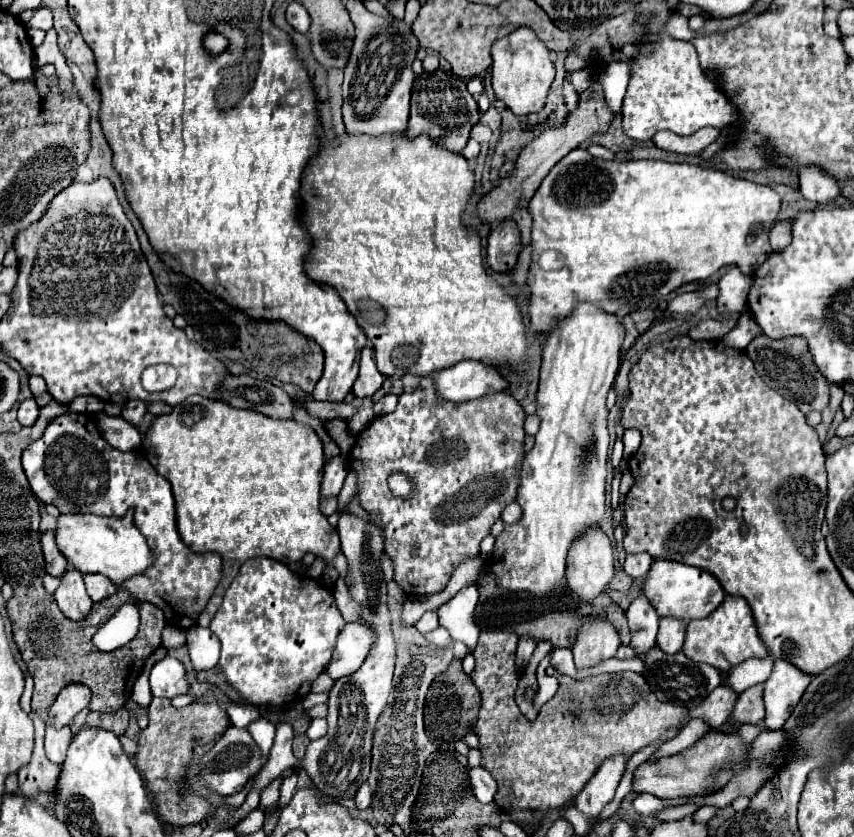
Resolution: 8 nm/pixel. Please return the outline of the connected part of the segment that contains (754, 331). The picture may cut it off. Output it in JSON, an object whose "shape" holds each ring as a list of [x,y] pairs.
{"shape":[[[741,315],[735,329],[731,333],[725,335],[725,343],[729,347],[735,347],[735,349],[745,349],[757,335],[761,335],[761,327],[757,325],[757,321],[751,317],[751,315]]]}

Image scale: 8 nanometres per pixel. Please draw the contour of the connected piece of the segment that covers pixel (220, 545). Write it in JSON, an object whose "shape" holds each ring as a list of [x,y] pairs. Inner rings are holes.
{"shape":[[[193,395],[193,397],[187,397],[185,401],[177,403],[173,407],[173,411],[169,415],[161,415],[161,417],[155,417],[155,421],[151,423],[151,427],[147,429],[147,433],[143,435],[141,439],[141,447],[145,451],[145,457],[151,461],[151,465],[163,475],[167,477],[167,481],[171,483],[173,487],[173,497],[175,497],[175,511],[177,511],[177,531],[179,531],[179,537],[181,541],[193,551],[193,553],[205,553],[205,551],[215,551],[223,557],[225,561],[225,569],[223,569],[223,579],[217,587],[217,591],[213,593],[213,599],[207,603],[207,609],[201,613],[199,617],[199,625],[201,627],[209,627],[215,611],[219,609],[219,603],[229,587],[229,583],[235,579],[235,575],[239,573],[239,567],[251,559],[251,557],[269,557],[269,559],[275,559],[275,561],[281,561],[281,563],[295,563],[295,561],[301,561],[301,557],[305,553],[313,553],[317,557],[323,557],[327,561],[327,567],[333,567],[333,557],[341,551],[339,547],[339,537],[337,537],[337,531],[329,525],[327,517],[319,513],[319,485],[321,485],[321,479],[323,479],[323,465],[325,465],[325,459],[323,459],[323,445],[321,445],[321,439],[315,435],[315,431],[311,427],[305,427],[305,425],[299,425],[295,421],[279,421],[279,419],[267,419],[265,415],[259,415],[255,411],[247,411],[247,409],[235,409],[223,401],[213,401],[213,399],[205,399],[201,395]]]}

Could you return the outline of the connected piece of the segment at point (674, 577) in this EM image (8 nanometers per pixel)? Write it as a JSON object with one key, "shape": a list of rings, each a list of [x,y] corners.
{"shape":[[[663,559],[651,563],[651,569],[649,569],[643,589],[641,589],[641,595],[651,601],[651,605],[655,607],[659,617],[675,617],[681,621],[703,619],[703,617],[711,615],[725,599],[723,587],[711,573],[707,573],[703,569],[687,567],[683,563],[663,561]]]}

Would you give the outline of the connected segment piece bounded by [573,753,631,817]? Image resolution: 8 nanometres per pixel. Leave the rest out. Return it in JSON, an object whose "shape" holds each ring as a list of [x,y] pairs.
{"shape":[[[617,753],[611,755],[609,759],[605,759],[599,769],[595,771],[591,783],[587,783],[583,787],[583,793],[577,795],[575,799],[575,807],[583,813],[589,813],[591,817],[597,817],[601,813],[601,809],[613,799],[615,789],[625,773],[625,765],[631,759],[631,755],[627,753]]]}

